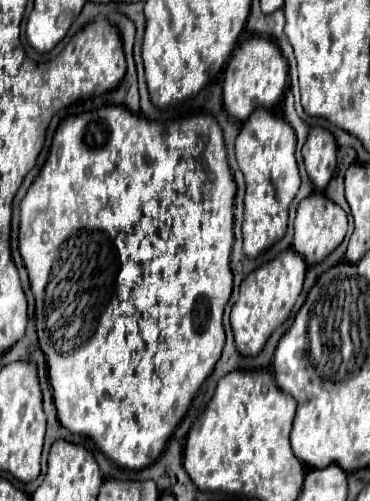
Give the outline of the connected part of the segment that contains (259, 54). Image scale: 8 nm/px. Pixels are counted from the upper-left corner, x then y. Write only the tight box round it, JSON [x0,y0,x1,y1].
[223,39,287,121]

